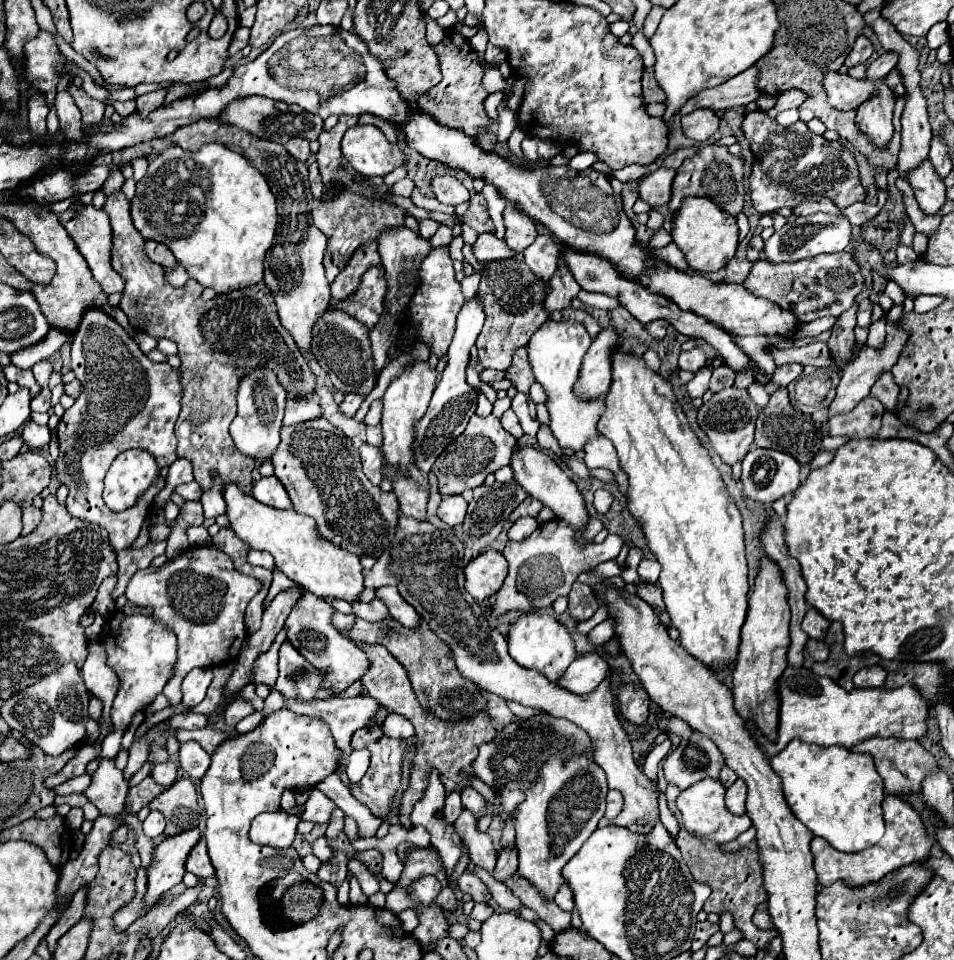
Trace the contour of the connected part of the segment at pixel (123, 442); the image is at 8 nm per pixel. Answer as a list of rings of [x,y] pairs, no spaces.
[[[97,307],[83,313],[81,325],[73,333],[71,365],[81,381],[81,393],[75,399],[75,405],[65,411],[57,427],[57,481],[69,489],[65,501],[69,513],[81,521],[101,525],[109,533],[109,543],[115,553],[127,551],[137,539],[153,497],[165,487],[165,481],[157,479],[153,489],[149,487],[137,505],[115,513],[101,499],[103,477],[111,461],[131,447],[153,453],[159,467],[169,467],[177,459],[177,437],[173,427],[181,413],[183,399],[181,369],[175,369],[169,363],[149,361],[133,337]]]

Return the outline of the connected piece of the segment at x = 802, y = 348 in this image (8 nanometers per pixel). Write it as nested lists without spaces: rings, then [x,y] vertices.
[[[811,341],[807,345],[797,343],[791,347],[779,347],[771,351],[777,365],[785,363],[801,363],[801,365],[813,365],[813,367],[833,367],[835,361],[829,357],[829,347],[823,341]]]

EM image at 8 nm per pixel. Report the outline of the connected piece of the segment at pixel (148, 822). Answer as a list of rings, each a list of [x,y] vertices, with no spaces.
[[[151,811],[149,817],[143,821],[143,833],[147,837],[157,837],[161,835],[165,829],[165,817],[161,817],[161,813],[157,811]]]

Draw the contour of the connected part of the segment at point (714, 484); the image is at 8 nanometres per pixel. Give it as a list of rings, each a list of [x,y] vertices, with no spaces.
[[[619,351],[613,353],[613,383],[607,395],[607,409],[601,415],[597,429],[613,441],[621,467],[629,475],[629,511],[643,523],[649,549],[663,567],[659,585],[663,589],[663,603],[671,623],[681,631],[679,643],[691,657],[703,661],[711,671],[727,669],[739,653],[749,583],[741,513],[729,497],[717,467],[691,431],[669,381],[659,373],[649,371],[643,361],[633,355],[623,355]]]

